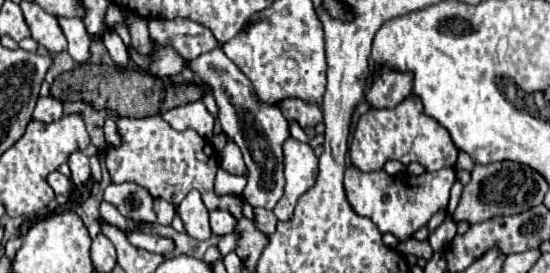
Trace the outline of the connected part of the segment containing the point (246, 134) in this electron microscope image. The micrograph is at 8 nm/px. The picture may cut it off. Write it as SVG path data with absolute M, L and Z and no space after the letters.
M153 41L153 51L151 55L141 55L137 53L135 47L127 47L127 53L131 57L131 63L157 77L157 79L167 79L167 77L177 77L181 75L183 69L191 69L199 81L213 93L219 109L219 123L223 127L223 133L233 139L245 159L245 165L249 169L249 179L247 187L243 191L243 199L253 205L253 207L263 207L263 209L273 209L275 203L283 197L283 187L285 187L285 177L283 177L283 151L281 145L289 137L289 123L283 117L279 107L263 105L259 97L255 95L255 89L249 81L249 77L221 51L213 49L209 53L203 53L201 57L185 61L183 57L167 57L167 45L159 45Z

